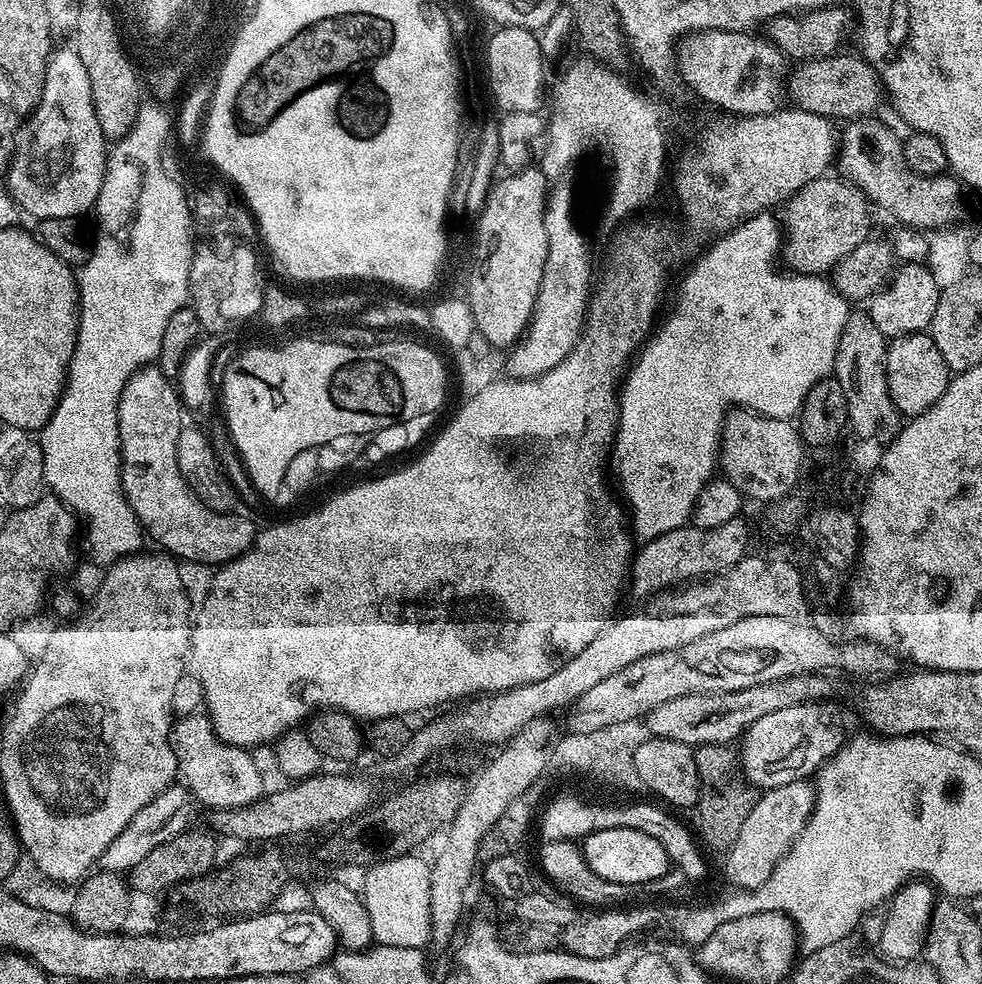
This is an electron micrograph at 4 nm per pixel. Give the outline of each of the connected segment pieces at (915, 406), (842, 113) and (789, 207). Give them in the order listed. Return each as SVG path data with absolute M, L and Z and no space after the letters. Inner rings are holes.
M910 332L906 336L895 337L889 343L886 354L886 382L890 398L901 417L921 416L946 390L950 373L938 346L934 346L931 335L924 332Z
M844 55L797 63L792 72L792 89L788 88L786 92L787 99L792 99L789 101L797 108L840 122L871 117L875 113L872 111L880 104L880 96L882 100L882 85L878 74L859 55Z
M836 174L820 176L802 186L802 190L798 190L784 201L782 211L782 256L785 261L788 259L792 263L791 271L796 274L819 276L831 273L832 269L842 262L842 258L862 246L862 242L869 239L871 233L868 231L872 228L873 209L868 197L861 188L848 180L840 179Z

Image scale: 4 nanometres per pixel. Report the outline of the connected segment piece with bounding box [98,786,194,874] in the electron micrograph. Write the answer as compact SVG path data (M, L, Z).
M169 786L165 792L159 792L148 801L146 807L134 814L134 818L122 829L118 838L114 838L110 846L106 846L98 861L99 867L106 872L131 872L134 866L138 866L138 862L142 862L142 858L146 858L146 854L150 854L150 850L154 850L154 846L173 840L186 831L189 827L188 819L192 816L192 804L194 805L193 797L183 786Z

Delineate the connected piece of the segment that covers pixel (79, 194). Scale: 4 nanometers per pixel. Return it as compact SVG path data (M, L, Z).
M58 47L48 57L44 89L36 109L27 117L26 131L19 137L14 149L12 163L8 165L6 192L21 213L29 212L36 220L46 218L83 217L83 212L95 205L104 181L106 141L102 126L98 126L98 114L94 110L94 98L90 94L90 78L82 58L78 58L75 47Z

